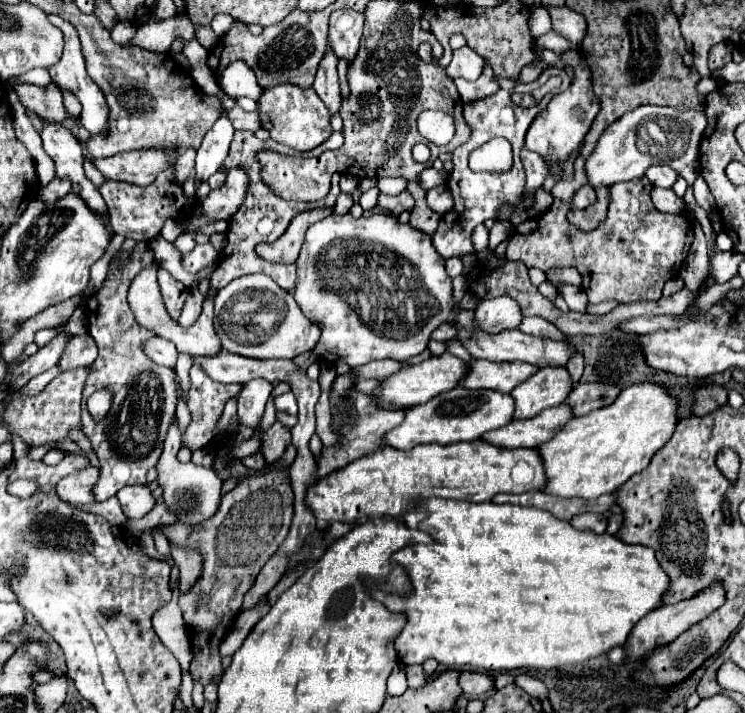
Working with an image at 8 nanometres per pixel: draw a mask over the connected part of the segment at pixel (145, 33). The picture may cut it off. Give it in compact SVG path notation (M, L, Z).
M148 13L142 17L142 23L134 37L134 45L148 51L166 53L174 43L174 39L180 37L184 43L188 43L194 39L194 35L196 35L196 29L186 15L180 15L176 19L174 17L156 19L152 13Z

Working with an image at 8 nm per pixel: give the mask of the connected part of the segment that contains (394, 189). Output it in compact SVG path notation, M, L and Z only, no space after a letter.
M382 177L378 179L376 187L386 195L398 195L406 189L406 181L402 181L400 177Z

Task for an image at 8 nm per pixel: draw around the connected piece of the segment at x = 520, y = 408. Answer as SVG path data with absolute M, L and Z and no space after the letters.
M566 367L540 369L512 391L516 401L514 419L534 417L548 407L564 403L574 387L576 385L570 385L570 373L566 373Z

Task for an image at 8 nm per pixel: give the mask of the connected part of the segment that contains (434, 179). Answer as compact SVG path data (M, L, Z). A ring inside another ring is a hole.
M424 169L424 173L420 173L418 175L418 181L422 181L422 187L424 189L432 189L432 187L436 187L436 185L440 185L442 183L442 175L436 171L436 169Z

